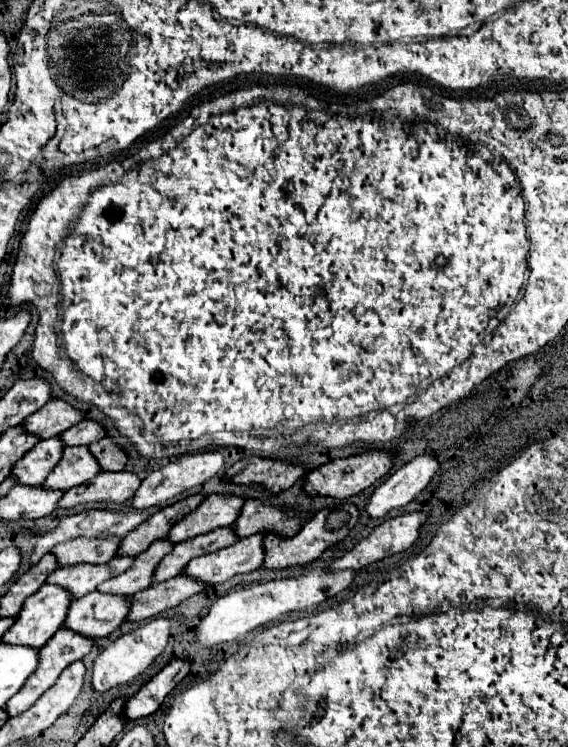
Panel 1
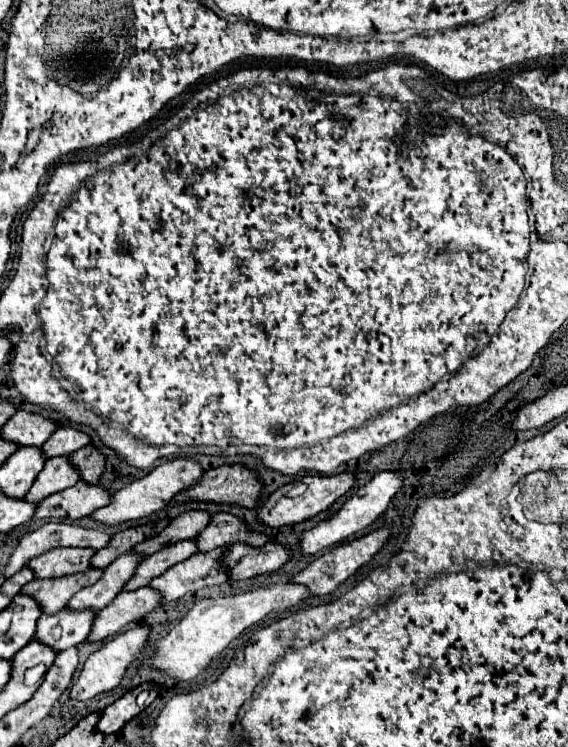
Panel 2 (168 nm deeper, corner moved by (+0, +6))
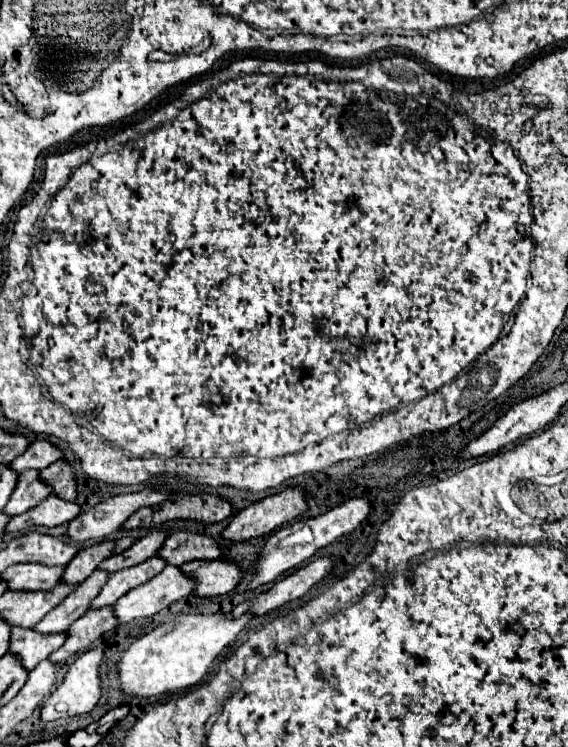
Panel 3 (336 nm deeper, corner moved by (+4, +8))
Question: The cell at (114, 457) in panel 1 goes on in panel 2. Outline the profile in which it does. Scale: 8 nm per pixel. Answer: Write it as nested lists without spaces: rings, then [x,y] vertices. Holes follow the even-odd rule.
[[[92,444],[72,452],[70,460],[82,472],[82,480],[88,484],[96,484],[106,468],[106,456]]]

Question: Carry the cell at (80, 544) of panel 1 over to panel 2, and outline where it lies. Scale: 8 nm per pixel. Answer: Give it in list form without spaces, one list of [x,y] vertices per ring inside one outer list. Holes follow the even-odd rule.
[[[52,548],[28,562],[36,578],[56,578],[90,568],[94,548]]]

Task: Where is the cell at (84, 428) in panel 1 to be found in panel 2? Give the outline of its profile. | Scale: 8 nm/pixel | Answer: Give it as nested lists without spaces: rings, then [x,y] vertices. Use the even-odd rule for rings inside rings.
[[[58,428],[44,444],[42,450],[46,454],[46,458],[54,458],[54,456],[64,456],[64,454],[72,454],[76,450],[80,450],[82,446],[90,444],[90,436],[74,430],[74,428]]]

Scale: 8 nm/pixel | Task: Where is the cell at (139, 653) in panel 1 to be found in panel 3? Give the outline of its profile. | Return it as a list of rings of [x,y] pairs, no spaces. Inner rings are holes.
[[[92,648],[84,654],[80,654],[76,658],[76,662],[68,668],[64,682],[44,700],[42,710],[40,710],[40,720],[52,722],[52,720],[60,720],[66,716],[78,716],[78,714],[90,712],[98,704],[98,698],[100,698],[100,678],[98,678],[100,662],[102,662],[102,650],[100,648]]]

